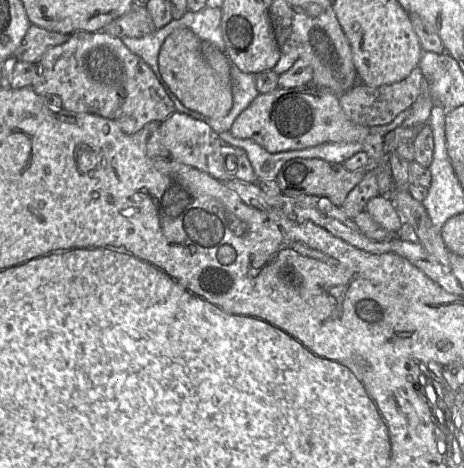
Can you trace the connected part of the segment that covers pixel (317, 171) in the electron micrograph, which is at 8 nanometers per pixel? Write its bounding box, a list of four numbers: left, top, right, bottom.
[276,158,367,207]

